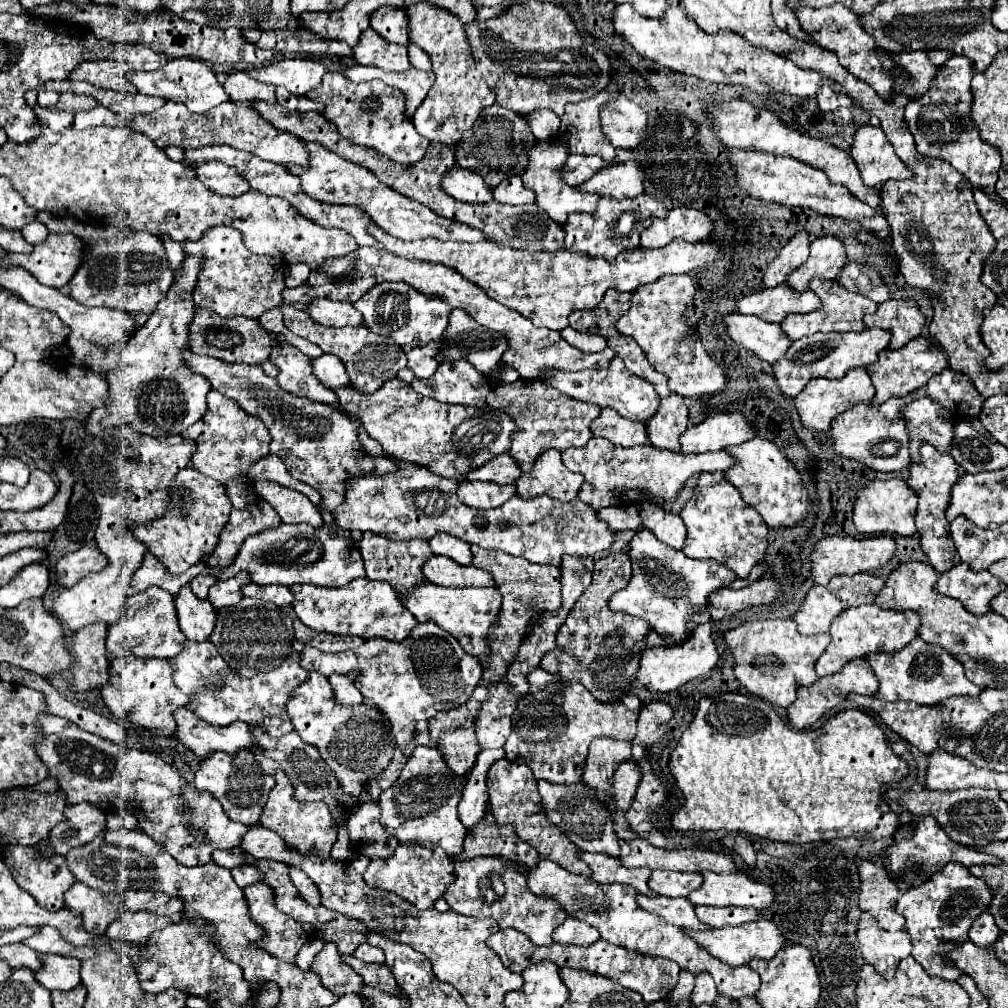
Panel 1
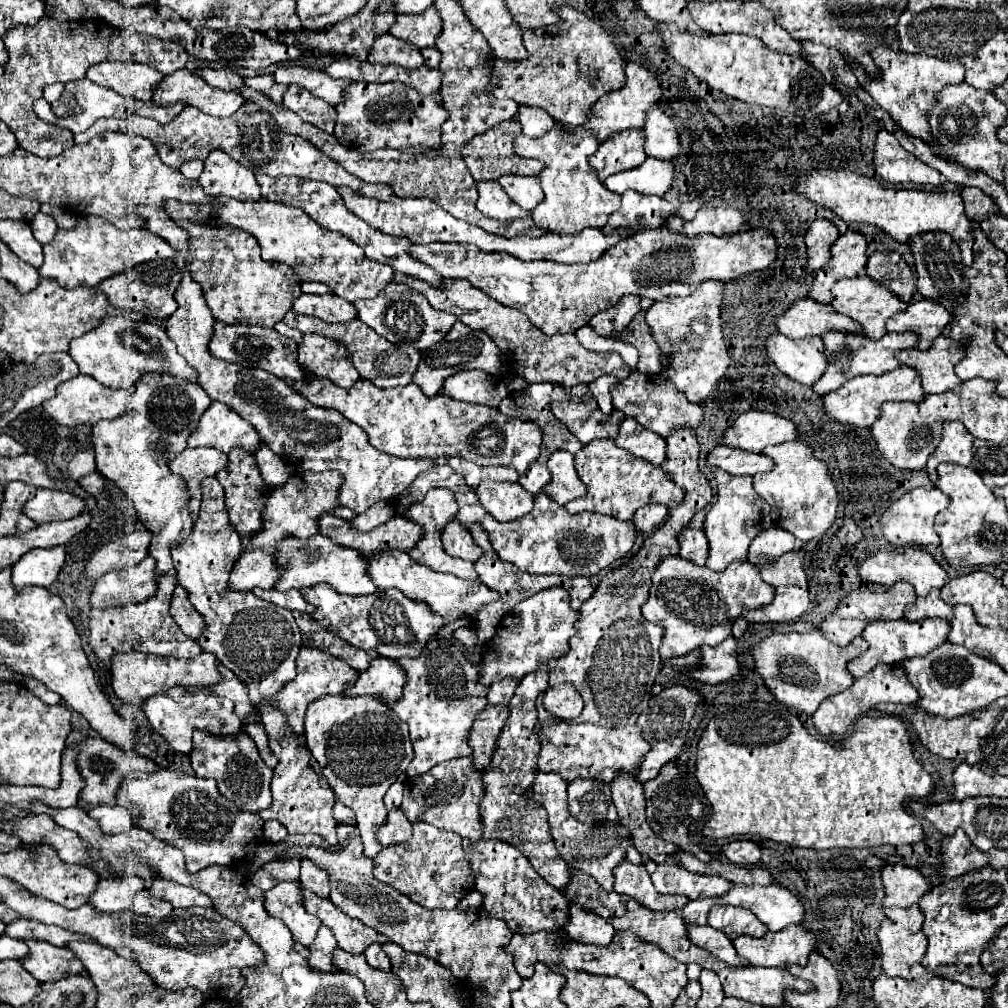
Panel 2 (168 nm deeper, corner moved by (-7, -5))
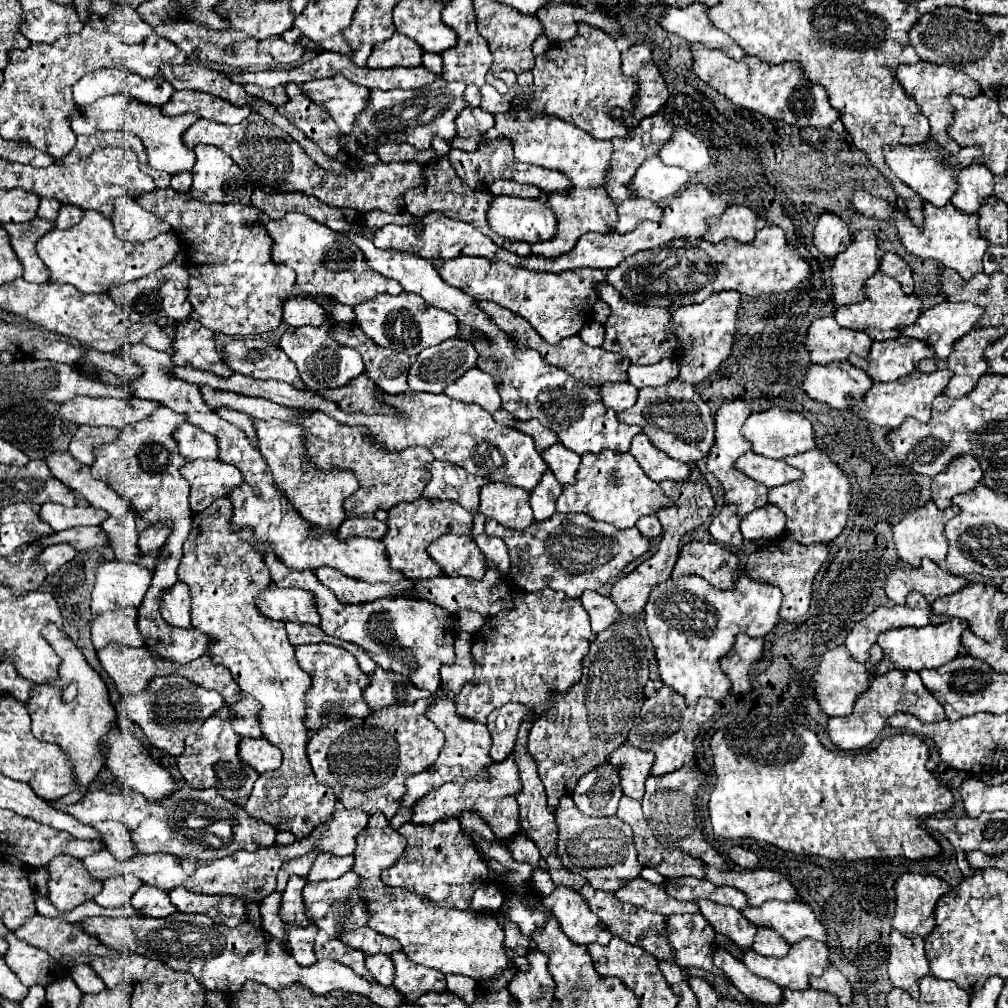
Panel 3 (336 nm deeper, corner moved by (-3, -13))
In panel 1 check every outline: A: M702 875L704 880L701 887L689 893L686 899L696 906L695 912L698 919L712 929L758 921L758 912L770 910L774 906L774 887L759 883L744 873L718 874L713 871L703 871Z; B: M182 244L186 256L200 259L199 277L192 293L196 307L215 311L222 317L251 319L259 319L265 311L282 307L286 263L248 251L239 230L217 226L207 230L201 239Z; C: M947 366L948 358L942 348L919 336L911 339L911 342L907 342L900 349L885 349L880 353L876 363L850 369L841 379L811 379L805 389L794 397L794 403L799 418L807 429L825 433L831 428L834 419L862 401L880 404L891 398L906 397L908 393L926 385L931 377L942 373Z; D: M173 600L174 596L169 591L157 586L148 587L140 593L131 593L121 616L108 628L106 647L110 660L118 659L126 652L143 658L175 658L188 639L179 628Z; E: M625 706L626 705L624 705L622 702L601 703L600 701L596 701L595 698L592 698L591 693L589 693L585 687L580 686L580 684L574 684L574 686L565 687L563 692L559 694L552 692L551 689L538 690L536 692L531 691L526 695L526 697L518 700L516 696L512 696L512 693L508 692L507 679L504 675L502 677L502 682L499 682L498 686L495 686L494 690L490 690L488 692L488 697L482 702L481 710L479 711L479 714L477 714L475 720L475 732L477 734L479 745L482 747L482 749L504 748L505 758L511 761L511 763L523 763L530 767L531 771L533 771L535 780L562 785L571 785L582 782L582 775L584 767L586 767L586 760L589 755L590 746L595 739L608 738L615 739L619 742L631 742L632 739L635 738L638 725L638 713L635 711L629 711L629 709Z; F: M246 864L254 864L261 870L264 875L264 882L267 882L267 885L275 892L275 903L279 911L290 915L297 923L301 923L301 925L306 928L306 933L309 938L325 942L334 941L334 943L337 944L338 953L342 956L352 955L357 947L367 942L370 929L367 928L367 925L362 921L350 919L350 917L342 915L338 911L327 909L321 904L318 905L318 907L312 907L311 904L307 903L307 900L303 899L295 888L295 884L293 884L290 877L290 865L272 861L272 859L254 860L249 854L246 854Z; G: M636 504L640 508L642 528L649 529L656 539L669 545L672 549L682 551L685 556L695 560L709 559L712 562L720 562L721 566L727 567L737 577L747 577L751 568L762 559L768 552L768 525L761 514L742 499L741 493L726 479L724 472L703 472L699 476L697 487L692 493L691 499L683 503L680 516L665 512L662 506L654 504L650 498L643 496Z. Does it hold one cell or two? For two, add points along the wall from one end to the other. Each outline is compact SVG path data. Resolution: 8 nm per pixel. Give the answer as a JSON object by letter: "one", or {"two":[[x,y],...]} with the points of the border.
{"A":{"two":[[696,906],[701,904],[749,906],[753,907],[757,912]]},"B":"one","C":{"two":[[866,366],[866,371],[875,389],[871,400]]},"D":"one","E":{"two":[[518,700],[512,712],[511,729],[504,742],[504,747]]},"F":"one","G":{"two":[[680,515],[686,527],[686,536],[682,550]]}}

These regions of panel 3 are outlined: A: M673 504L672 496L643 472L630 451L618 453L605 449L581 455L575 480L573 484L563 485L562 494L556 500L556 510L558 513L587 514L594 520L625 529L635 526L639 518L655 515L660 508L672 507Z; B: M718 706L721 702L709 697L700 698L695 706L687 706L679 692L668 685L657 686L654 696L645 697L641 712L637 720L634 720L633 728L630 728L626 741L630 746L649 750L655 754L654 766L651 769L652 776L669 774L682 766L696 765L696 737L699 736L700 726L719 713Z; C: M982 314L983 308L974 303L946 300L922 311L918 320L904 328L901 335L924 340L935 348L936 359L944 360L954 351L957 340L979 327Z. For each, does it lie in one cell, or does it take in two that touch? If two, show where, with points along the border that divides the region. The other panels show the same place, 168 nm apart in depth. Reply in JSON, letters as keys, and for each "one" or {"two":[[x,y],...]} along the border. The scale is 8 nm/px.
{"A":"one","B":"one","C":"one"}

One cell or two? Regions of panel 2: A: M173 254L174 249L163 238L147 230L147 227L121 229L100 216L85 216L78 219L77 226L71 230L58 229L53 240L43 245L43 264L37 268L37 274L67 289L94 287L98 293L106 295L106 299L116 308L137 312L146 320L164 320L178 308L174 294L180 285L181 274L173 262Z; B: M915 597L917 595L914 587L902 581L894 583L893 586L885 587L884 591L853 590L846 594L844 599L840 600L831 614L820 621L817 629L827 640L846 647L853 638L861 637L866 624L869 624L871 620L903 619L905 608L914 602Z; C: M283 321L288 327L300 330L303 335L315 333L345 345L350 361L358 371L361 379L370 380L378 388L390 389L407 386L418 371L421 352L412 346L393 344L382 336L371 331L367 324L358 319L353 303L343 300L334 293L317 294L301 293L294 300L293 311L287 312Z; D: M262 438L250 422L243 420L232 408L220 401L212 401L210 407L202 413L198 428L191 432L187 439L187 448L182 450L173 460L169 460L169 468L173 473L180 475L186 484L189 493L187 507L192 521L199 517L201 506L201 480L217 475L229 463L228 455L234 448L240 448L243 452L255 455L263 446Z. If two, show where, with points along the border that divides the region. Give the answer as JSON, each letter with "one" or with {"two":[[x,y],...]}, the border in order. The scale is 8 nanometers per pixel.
{"A":{"two":[[172,259],[159,258],[142,261],[133,267],[102,279],[94,287]]},"B":"one","C":{"two":[[293,311],[315,315],[329,323],[348,322],[357,318]]},"D":{"two":[[187,447],[206,445],[227,455]]}}

